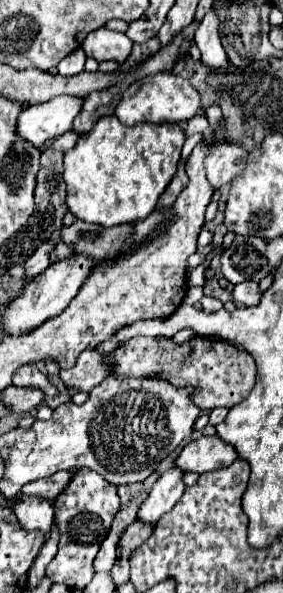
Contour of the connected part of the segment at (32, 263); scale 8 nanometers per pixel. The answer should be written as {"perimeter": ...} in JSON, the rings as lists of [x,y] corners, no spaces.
{"perimeter":[[[49,241],[43,243],[43,245],[39,245],[35,249],[35,253],[25,261],[25,283],[29,283],[33,277],[41,275],[51,265],[51,261],[49,261],[49,249],[53,249],[53,245],[55,243],[49,243]]]}

